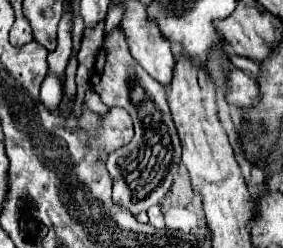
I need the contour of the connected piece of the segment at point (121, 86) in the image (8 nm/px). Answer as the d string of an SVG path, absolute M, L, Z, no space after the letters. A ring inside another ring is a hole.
M120 27L104 39L104 49L98 55L92 73L92 89L102 97L104 105L126 109L134 121L134 139L110 153L106 163L114 181L112 199L114 203L128 207L132 213L148 211L152 205L160 203L174 181L180 163L180 141L170 117L164 87L144 73L128 53L128 43L124 41Z

